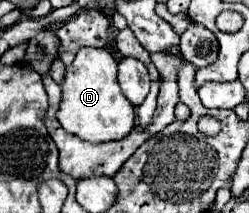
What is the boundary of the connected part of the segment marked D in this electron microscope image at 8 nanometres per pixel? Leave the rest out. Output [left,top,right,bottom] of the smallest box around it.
[56,47,134,143]

